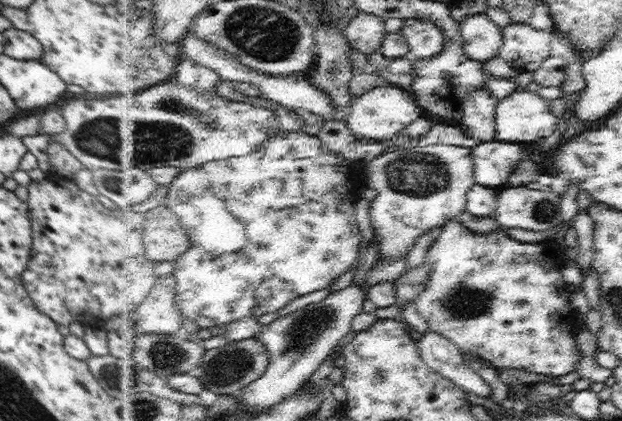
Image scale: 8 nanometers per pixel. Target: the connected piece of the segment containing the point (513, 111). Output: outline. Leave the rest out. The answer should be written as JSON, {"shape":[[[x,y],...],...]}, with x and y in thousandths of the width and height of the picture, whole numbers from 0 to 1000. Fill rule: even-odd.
{"shape":[[[847,211],[831,214],[825,226],[804,238],[802,249],[799,249],[799,333],[825,335],[826,340],[870,337],[892,316],[900,283],[899,245],[876,235],[865,219]]]}

